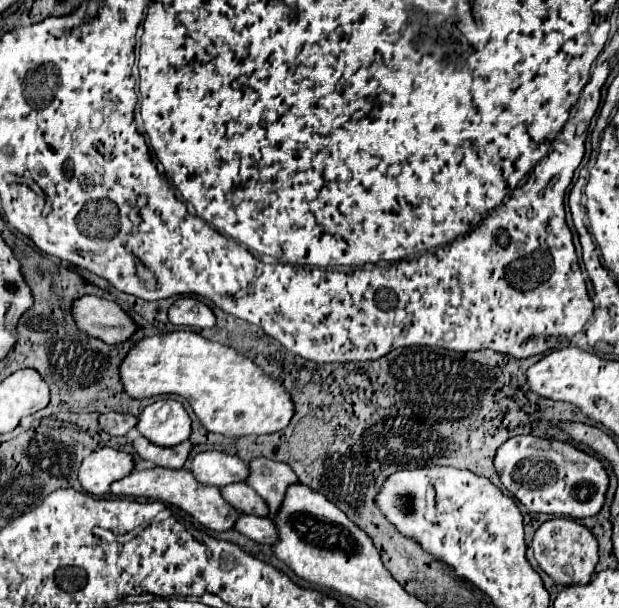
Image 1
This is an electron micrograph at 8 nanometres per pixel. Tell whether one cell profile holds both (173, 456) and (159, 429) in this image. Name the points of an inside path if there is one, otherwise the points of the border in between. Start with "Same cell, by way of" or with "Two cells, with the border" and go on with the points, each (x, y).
Two cells, with the border (142, 436), (146, 437), (151, 443), (161, 447), (174, 447), (189, 440)

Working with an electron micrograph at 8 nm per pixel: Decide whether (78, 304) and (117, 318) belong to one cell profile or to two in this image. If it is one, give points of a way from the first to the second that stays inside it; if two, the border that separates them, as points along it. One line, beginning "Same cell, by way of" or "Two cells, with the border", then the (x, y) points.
Same cell, by way of (98, 318)

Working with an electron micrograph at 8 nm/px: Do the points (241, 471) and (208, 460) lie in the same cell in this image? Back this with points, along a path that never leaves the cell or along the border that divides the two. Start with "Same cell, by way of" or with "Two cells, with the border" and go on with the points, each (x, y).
Same cell, by way of (225, 460)

